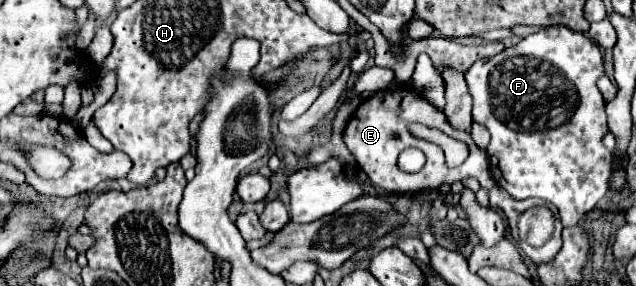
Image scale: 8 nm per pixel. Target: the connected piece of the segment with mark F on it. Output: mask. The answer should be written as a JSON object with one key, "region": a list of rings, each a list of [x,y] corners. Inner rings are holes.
{"region":[[[565,25],[539,29],[499,55],[479,59],[465,73],[473,97],[473,119],[491,133],[487,155],[493,179],[515,199],[537,197],[551,203],[559,211],[563,227],[577,225],[579,217],[589,213],[607,193],[613,153],[601,145],[601,137],[607,133],[605,99],[595,85],[601,75],[603,55],[599,47],[583,33]]]}

